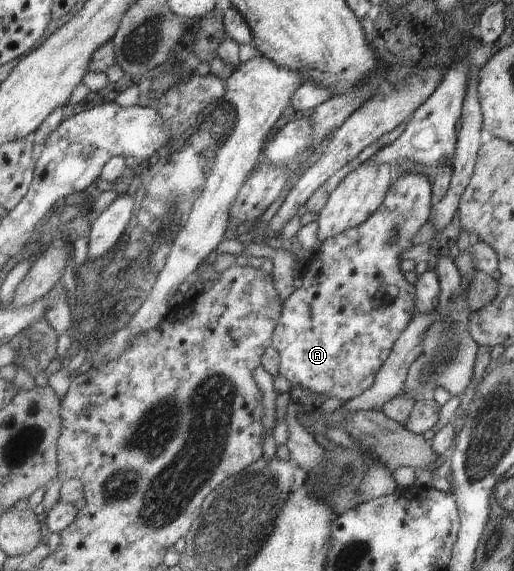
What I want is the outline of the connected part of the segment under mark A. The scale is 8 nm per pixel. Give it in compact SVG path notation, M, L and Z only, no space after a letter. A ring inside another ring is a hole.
M417 173L404 174L390 187L376 214L363 225L322 242L319 255L301 262L303 284L284 303L272 342L280 356L279 374L289 381L291 388L309 389L317 395L335 397L346 403L375 385L375 377L417 311L417 289L405 279L401 253L415 245L415 235L427 221L433 220L431 194L431 179Z

